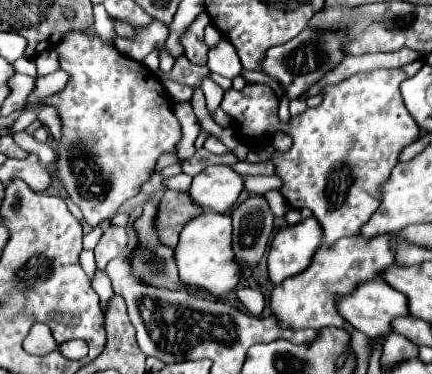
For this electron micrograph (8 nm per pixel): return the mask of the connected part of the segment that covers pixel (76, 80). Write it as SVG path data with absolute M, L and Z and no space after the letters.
M69 31L61 39L57 51L61 69L69 75L69 81L63 91L43 101L43 105L55 107L61 119L61 139L55 151L55 179L63 183L71 201L79 205L87 223L97 227L99 221L113 217L125 199L141 191L141 185L151 179L157 159L163 153L175 151L181 139L181 125L173 115L171 97L161 79L143 63L121 55L113 45L105 45L97 35L89 37L81 31Z

